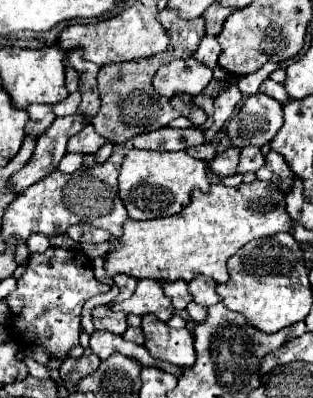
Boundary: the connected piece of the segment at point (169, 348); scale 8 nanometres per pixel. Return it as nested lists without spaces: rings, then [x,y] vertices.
[[[144,315],[142,331],[146,337],[144,347],[152,357],[160,357],[160,361],[168,361],[176,367],[190,367],[196,361],[194,355],[194,339],[192,333],[184,329],[172,329],[162,323],[158,317]]]

